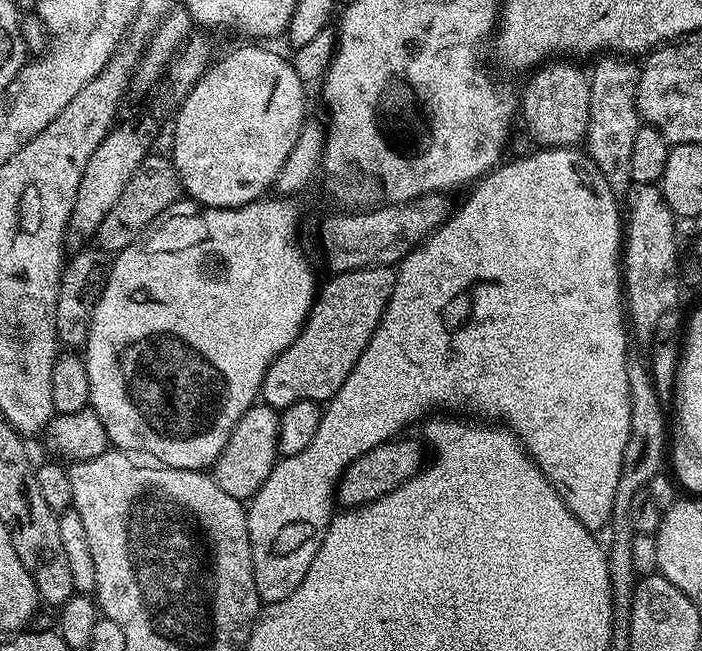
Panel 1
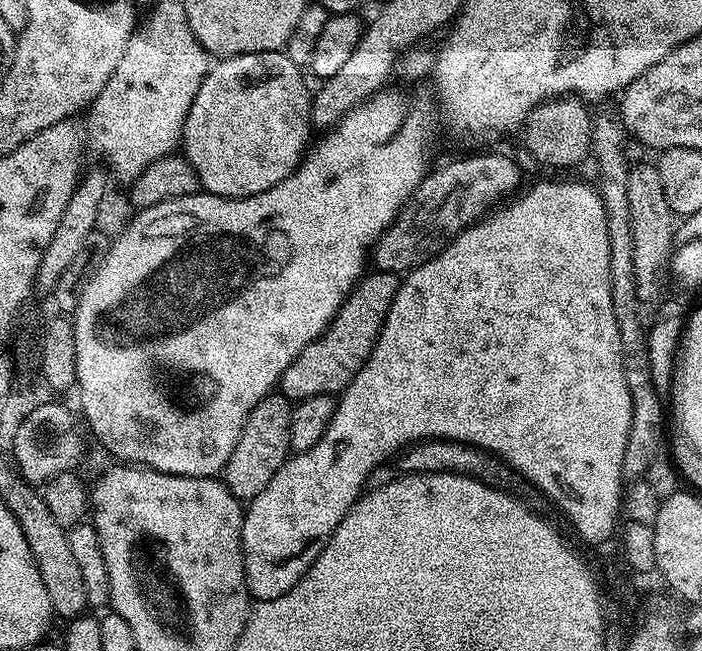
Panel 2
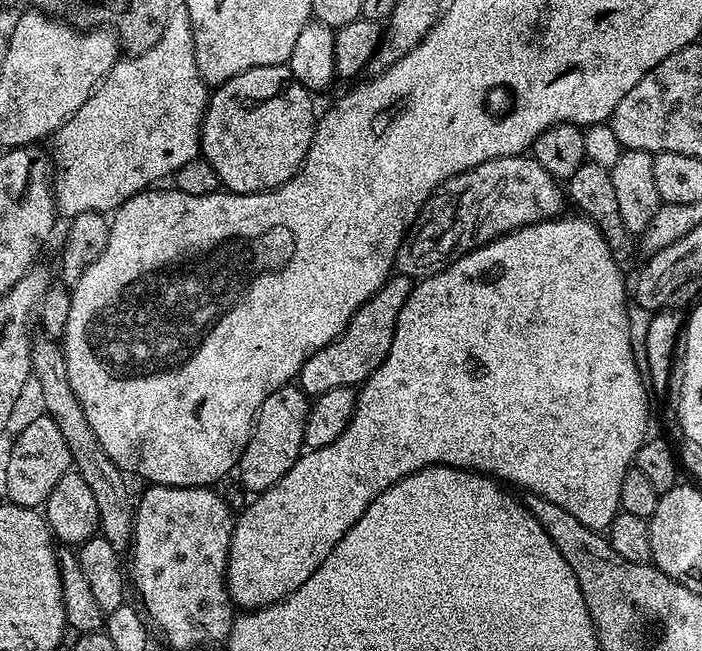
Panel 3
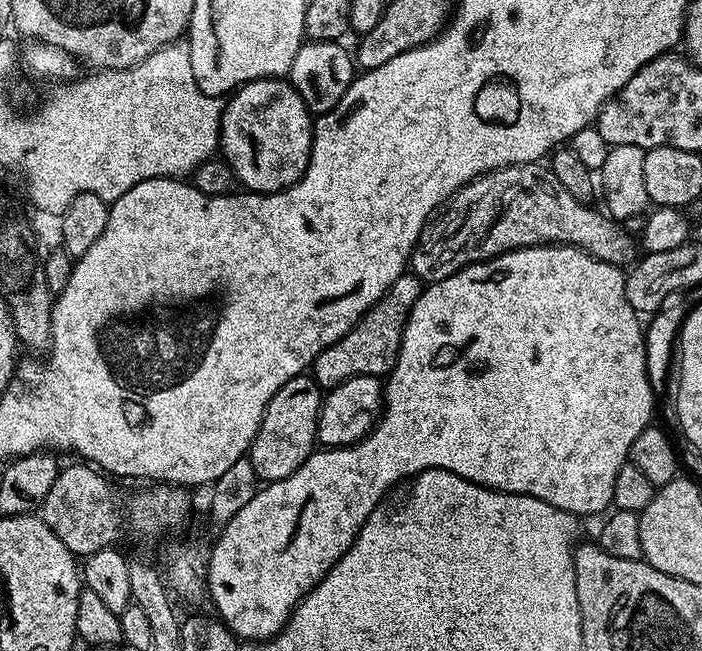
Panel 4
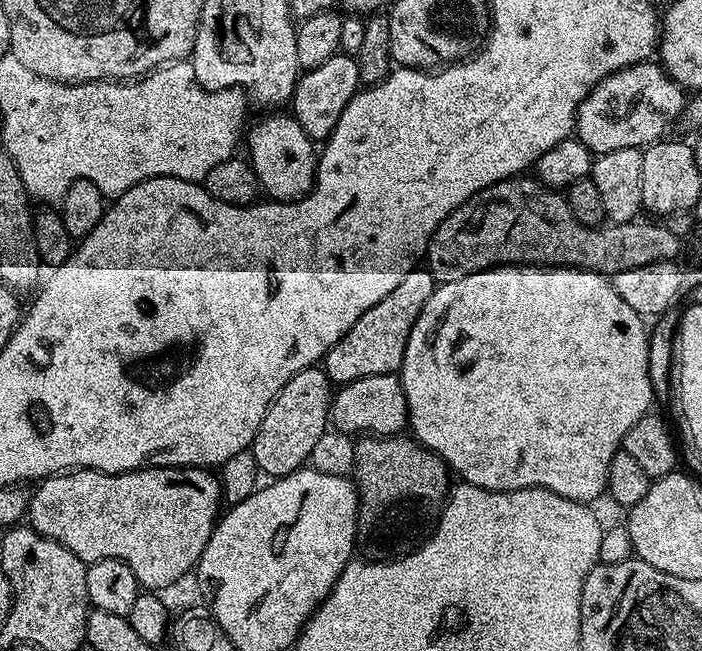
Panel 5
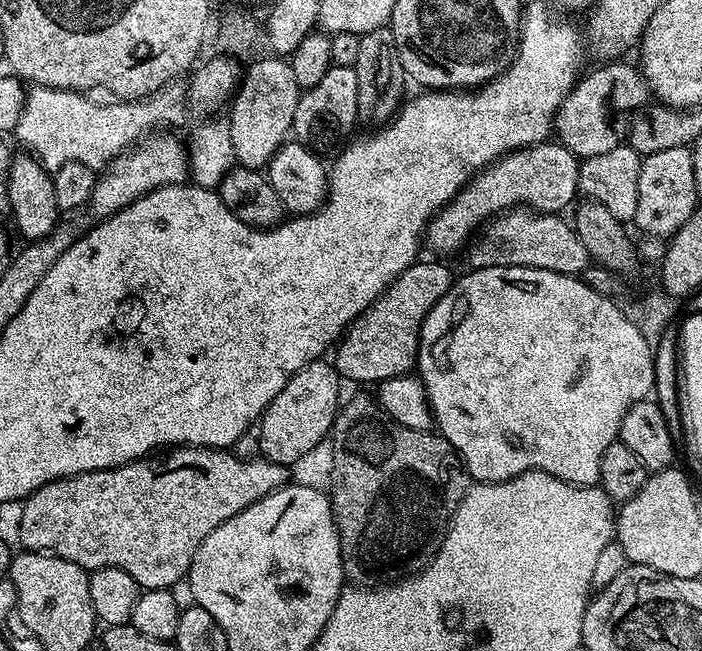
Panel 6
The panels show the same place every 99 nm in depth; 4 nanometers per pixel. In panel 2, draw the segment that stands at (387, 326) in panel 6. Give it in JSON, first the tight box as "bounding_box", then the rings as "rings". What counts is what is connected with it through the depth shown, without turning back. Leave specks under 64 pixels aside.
{"bounding_box":[279,271,401,402],"rings":[[[369,271],[360,277],[351,294],[336,311],[332,325],[319,338],[310,342],[282,374],[279,395],[289,402],[299,402],[315,396],[335,397],[343,393],[346,385],[362,370],[378,342],[378,334],[386,322],[386,314],[400,289],[401,277],[394,272]]]}

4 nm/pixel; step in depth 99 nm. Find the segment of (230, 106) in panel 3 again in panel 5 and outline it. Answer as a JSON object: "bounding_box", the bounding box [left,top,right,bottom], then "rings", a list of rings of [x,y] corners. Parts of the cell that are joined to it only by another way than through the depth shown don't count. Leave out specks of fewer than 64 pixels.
{"bounding_box":[246,116,317,202],"rings":[[[272,116],[265,124],[256,124],[246,132],[246,144],[248,140],[247,159],[256,177],[260,179],[260,187],[265,193],[269,192],[271,199],[276,202],[291,202],[308,195],[316,182],[317,149],[314,142],[302,130],[295,116]]]}

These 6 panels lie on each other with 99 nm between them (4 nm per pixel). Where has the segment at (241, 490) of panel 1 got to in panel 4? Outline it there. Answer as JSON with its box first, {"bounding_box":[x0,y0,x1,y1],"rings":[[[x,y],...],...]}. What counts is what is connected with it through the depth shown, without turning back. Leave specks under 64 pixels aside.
{"bounding_box":[250,375,322,482],"rings":[[[311,375],[295,376],[270,398],[264,407],[264,417],[250,449],[250,459],[260,482],[290,478],[302,462],[306,462],[317,447],[316,427],[320,413],[322,389]]]}

